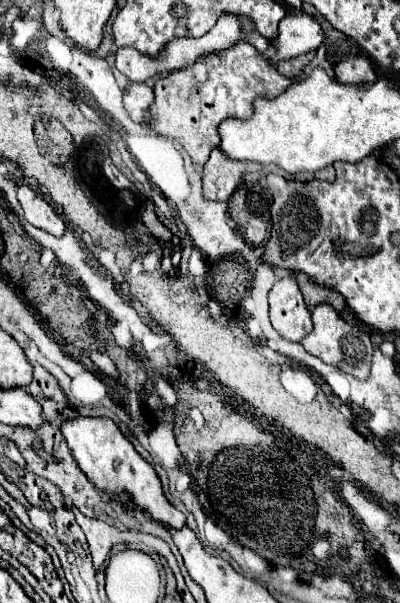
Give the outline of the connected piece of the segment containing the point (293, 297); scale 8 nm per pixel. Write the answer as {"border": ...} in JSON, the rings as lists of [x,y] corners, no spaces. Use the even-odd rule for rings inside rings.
{"border":[[[293,274],[281,278],[269,292],[271,324],[287,340],[299,342],[313,332],[311,310],[305,306],[303,294]]]}

